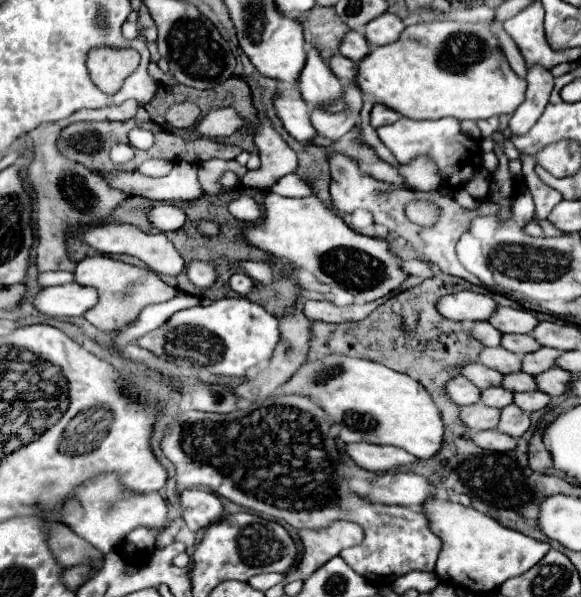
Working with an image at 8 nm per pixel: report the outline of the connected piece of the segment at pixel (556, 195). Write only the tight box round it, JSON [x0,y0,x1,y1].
[520,154,562,218]

